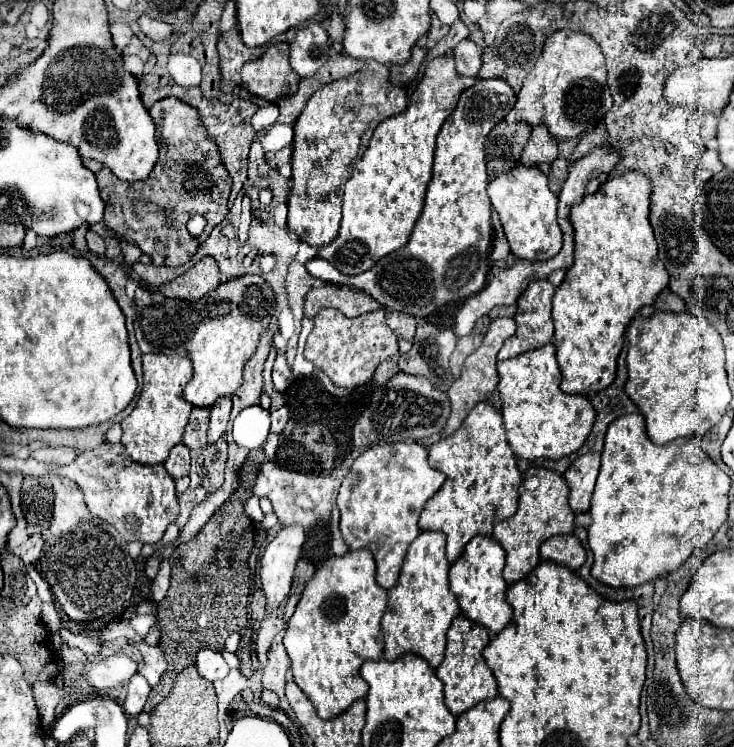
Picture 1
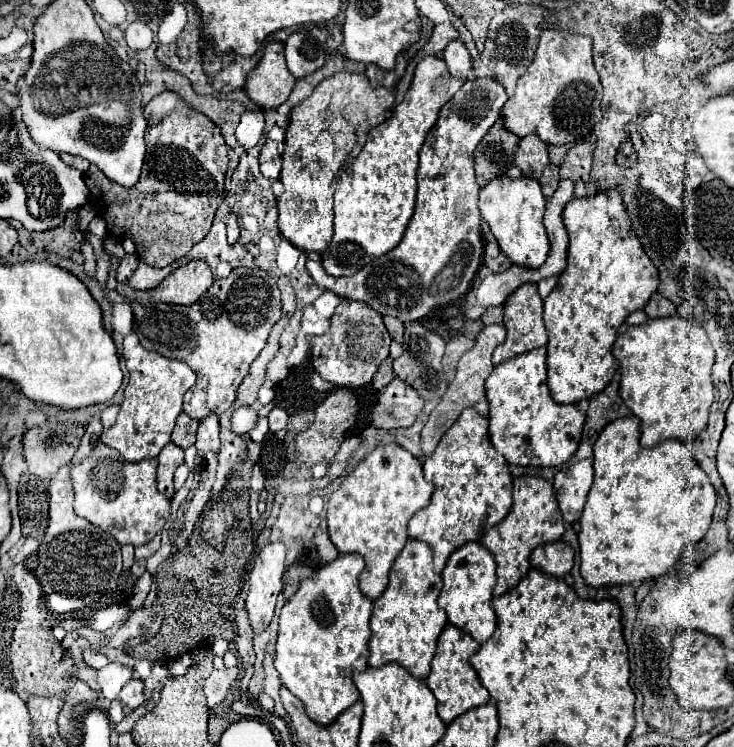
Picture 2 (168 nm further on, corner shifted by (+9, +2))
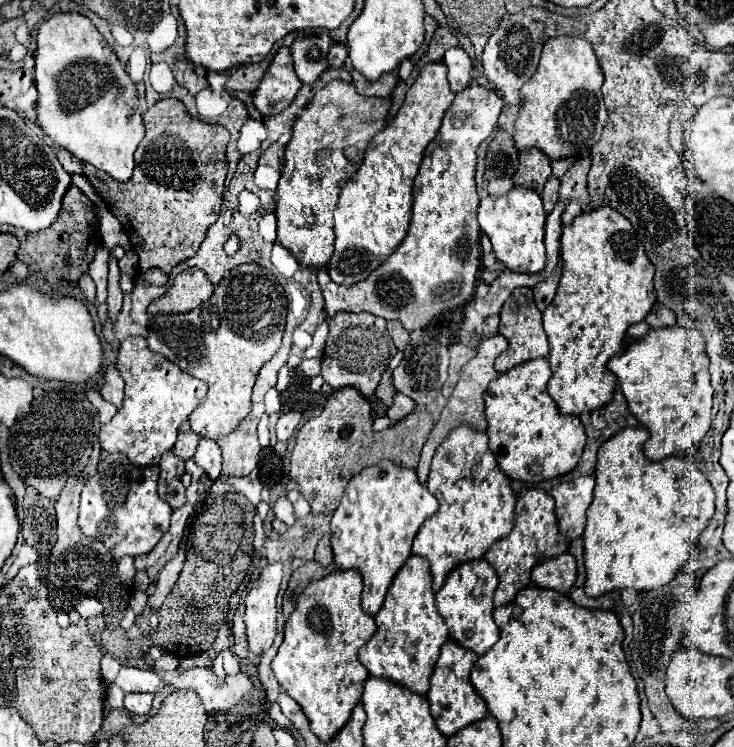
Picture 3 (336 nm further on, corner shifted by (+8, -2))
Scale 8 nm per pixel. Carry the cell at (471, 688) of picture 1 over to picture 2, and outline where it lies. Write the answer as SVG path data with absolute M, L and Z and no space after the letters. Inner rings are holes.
M447 624L437 640L437 650L431 660L431 674L427 676L425 682L439 702L437 704L439 718L447 724L455 720L457 716L461 716L463 712L467 712L469 708L481 706L489 700L489 692L483 688L477 672L469 664L469 656L475 654L477 650L479 650L479 642L475 642L471 634L459 628L453 628L453 624Z

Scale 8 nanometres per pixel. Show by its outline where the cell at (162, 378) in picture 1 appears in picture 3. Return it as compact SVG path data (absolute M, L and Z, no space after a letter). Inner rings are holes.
M130 336L122 342L116 368L124 378L124 402L116 416L100 430L102 450L110 454L120 452L136 466L154 466L164 452L174 448L180 424L202 404L206 384L182 372L158 352L152 352L142 336Z

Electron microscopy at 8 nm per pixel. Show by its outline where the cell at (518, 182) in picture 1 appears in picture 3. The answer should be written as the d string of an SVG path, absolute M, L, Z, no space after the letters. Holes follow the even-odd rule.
M514 186L504 196L484 196L478 208L478 224L482 232L490 238L494 256L512 272L538 274L546 266L544 248L544 222L546 212L542 200L536 192L524 186Z

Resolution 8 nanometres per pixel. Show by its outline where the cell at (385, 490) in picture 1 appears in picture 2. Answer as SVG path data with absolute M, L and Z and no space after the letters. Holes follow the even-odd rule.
M395 442L379 444L349 474L327 502L329 538L341 554L361 554L365 568L359 576L359 588L375 600L387 588L389 570L407 542L407 522L431 500L433 484L425 480L421 460Z

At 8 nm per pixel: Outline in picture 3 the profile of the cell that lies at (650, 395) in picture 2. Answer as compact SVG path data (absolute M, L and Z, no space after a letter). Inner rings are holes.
M650 328L650 332L632 342L630 348L608 362L608 368L618 378L618 384L628 402L630 412L644 424L650 432L650 438L644 444L644 454L650 460L664 460L672 454L696 452L700 440L706 436L710 428L710 412L712 412L712 386L710 386L710 360L706 356L704 338L692 328Z

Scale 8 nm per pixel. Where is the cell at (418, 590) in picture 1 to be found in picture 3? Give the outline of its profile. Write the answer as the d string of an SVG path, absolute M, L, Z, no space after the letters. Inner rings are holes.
M412 554L406 564L398 570L396 578L392 580L392 586L386 594L386 600L380 608L380 612L374 616L376 620L376 634L360 648L358 652L358 660L368 668L370 676L374 678L388 678L398 686L404 688L412 688L412 692L426 696L428 688L430 688L430 676L434 672L434 664L440 656L440 648L442 644L450 638L448 636L448 628L444 624L444 620L440 618L440 614L436 612L436 604L434 604L434 592L432 592L432 576L430 576L430 564L428 560Z

